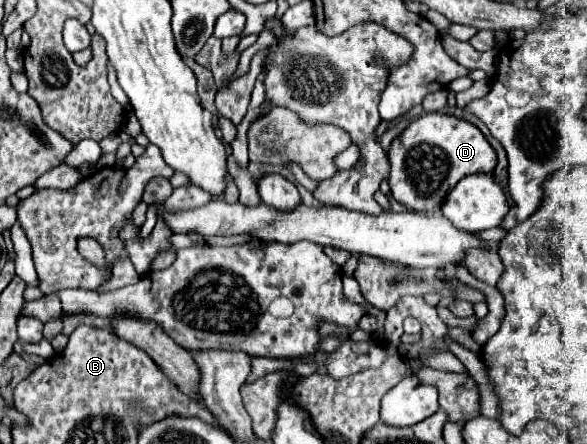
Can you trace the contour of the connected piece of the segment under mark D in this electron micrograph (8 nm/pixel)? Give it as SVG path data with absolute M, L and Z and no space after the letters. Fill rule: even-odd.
M427 113L415 119L391 143L387 157L391 163L389 187L393 199L409 211L425 213L437 213L451 187L465 175L491 173L497 165L495 149L475 125L443 113Z

